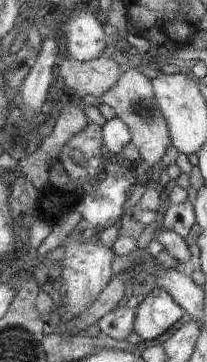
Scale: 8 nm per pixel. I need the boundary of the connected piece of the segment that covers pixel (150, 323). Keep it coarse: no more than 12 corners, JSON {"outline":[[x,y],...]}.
{"outline":[[156,286],[138,306],[143,341],[166,333],[185,311]]}

